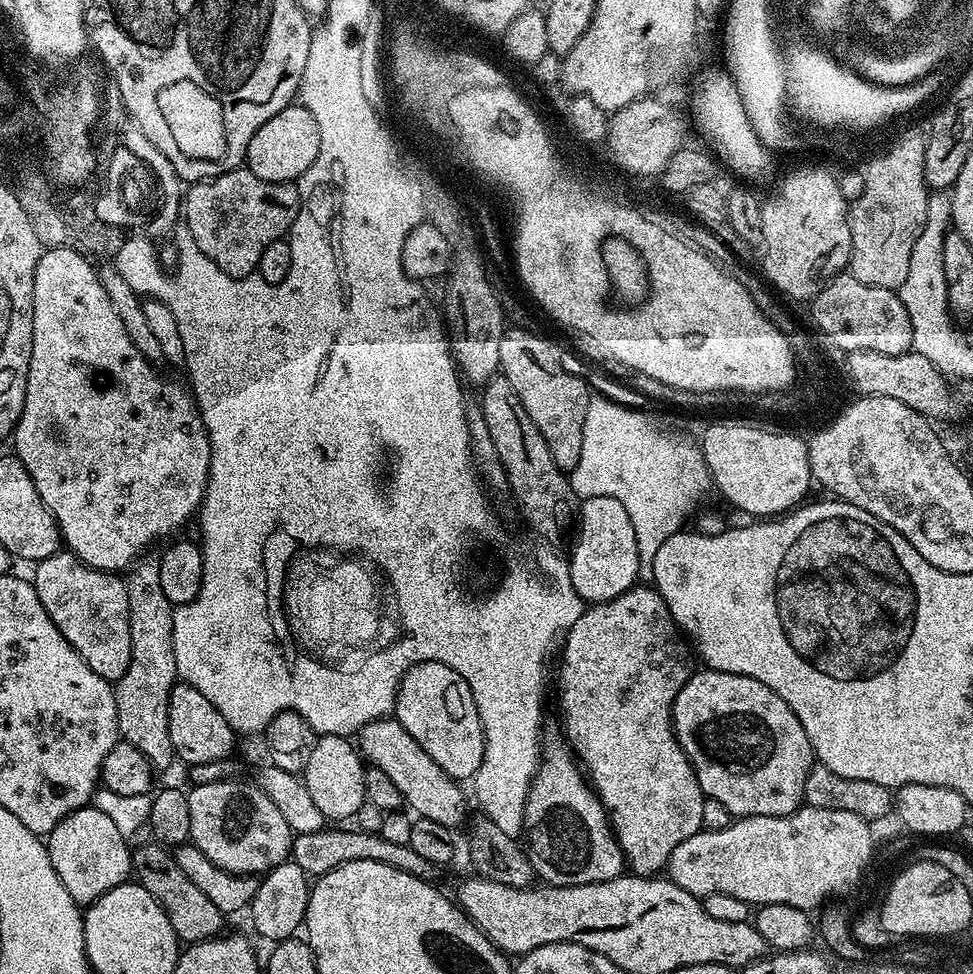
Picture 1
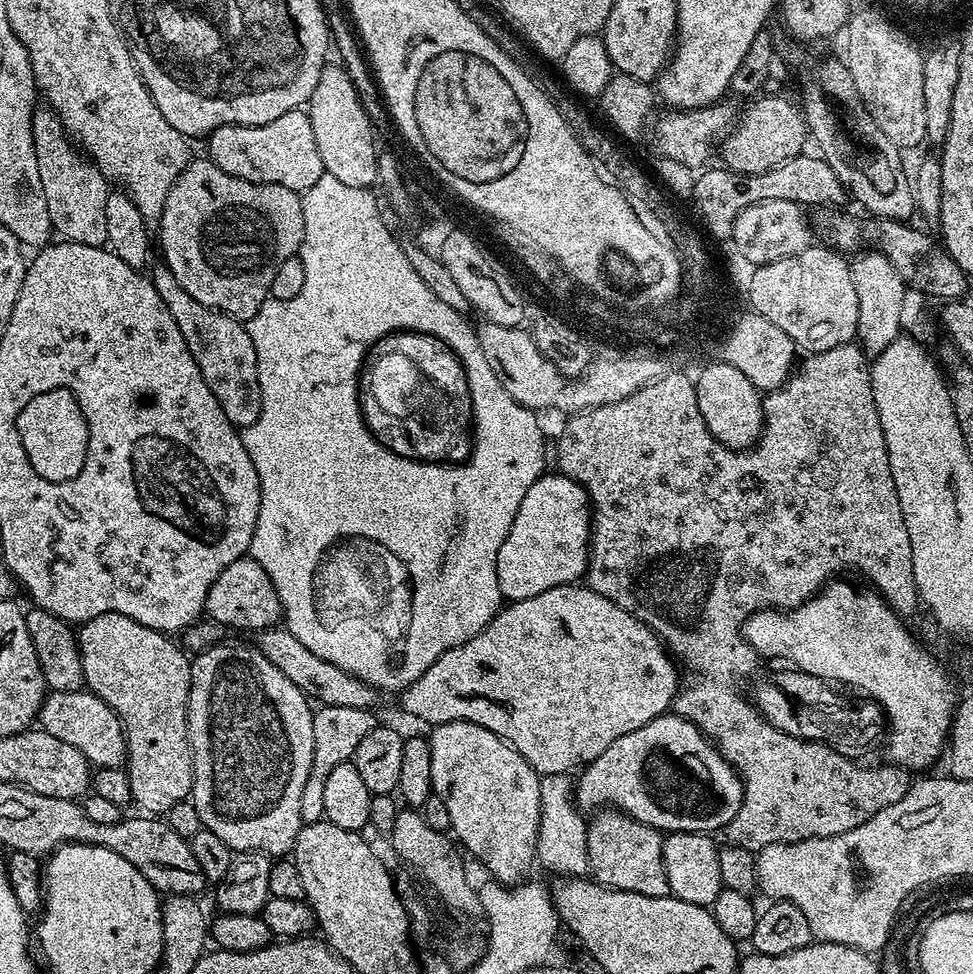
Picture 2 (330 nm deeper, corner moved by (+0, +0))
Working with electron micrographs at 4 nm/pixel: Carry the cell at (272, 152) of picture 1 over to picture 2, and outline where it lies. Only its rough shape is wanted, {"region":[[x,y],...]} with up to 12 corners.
{"region":[[304,110],[208,133],[207,159],[303,194],[326,175]]}

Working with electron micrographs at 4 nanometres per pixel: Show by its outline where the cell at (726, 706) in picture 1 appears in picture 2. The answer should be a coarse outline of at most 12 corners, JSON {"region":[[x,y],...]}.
{"region":[[692,721],[610,742],[574,784],[670,832],[727,829],[744,782]]}

